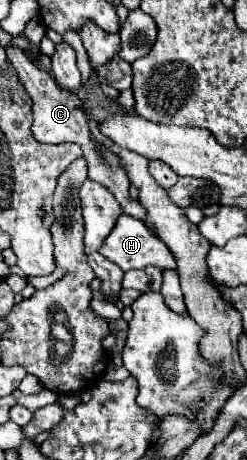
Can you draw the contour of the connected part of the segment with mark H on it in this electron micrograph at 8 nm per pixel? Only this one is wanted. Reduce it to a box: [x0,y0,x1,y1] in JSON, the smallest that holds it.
[101,215,177,271]

